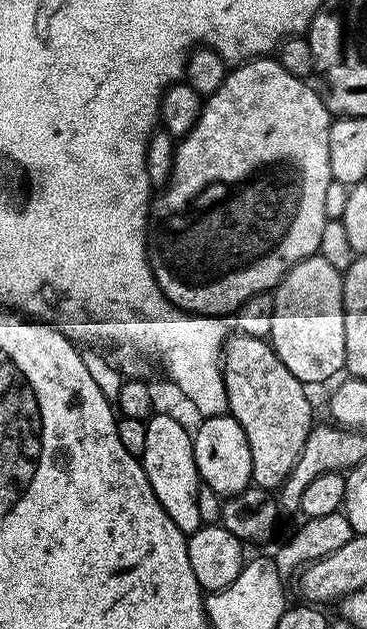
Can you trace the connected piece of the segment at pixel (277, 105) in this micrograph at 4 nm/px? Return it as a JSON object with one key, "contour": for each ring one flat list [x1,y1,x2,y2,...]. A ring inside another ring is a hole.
{"contour":[[269,56,234,65,226,73,220,88,204,99,195,128,191,128,189,135,176,143,177,155,173,158,173,171,169,177,169,184,164,187,163,192,158,193,161,194,158,198,156,195,149,211,147,245,149,266,153,269,159,288,165,293,165,299,179,304,180,309,194,314,232,315,251,296,272,291,292,266,318,253,319,240,323,236,323,228,327,221,323,199,327,193,327,184,333,181,331,164,327,156,331,115,325,106,324,97,318,91,316,94,308,86,309,84,306,79,291,76,287,68,283,68,280,62]]}

